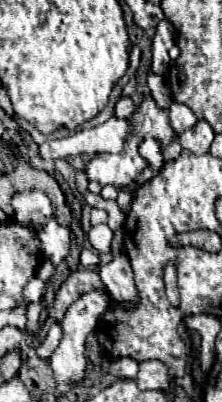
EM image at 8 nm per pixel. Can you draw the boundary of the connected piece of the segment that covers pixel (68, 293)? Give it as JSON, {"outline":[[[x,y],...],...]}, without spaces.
{"outline":[[[79,269],[79,271],[73,271],[67,281],[57,289],[55,293],[55,301],[49,309],[49,319],[53,323],[61,323],[65,311],[69,309],[69,305],[73,301],[77,301],[83,293],[89,293],[89,291],[106,291],[99,274],[93,269]]]}

